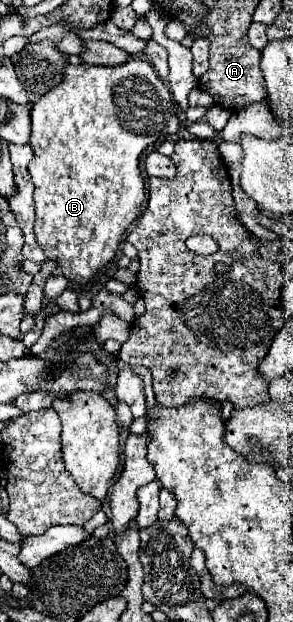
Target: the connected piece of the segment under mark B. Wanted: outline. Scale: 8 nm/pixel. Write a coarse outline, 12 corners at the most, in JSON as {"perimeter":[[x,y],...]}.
{"perimeter":[[150,62],[68,64],[34,102],[34,232],[84,284],[178,130]]}

